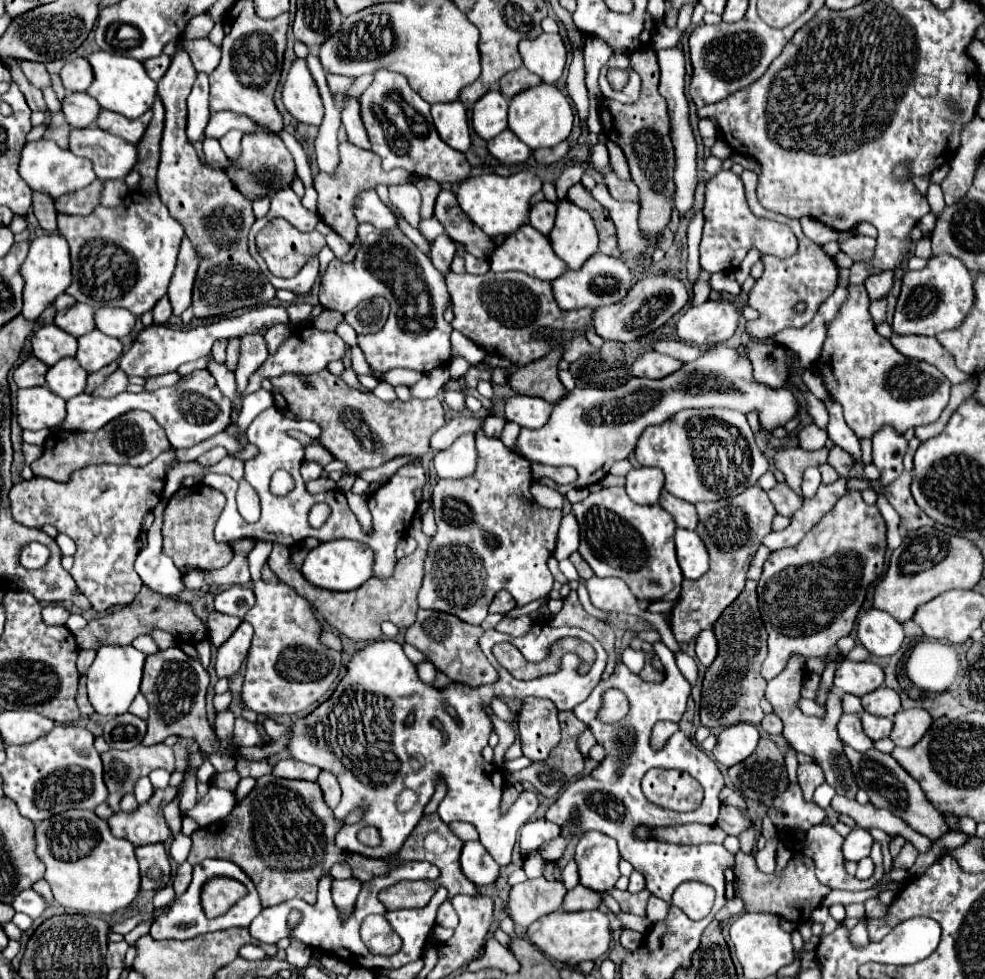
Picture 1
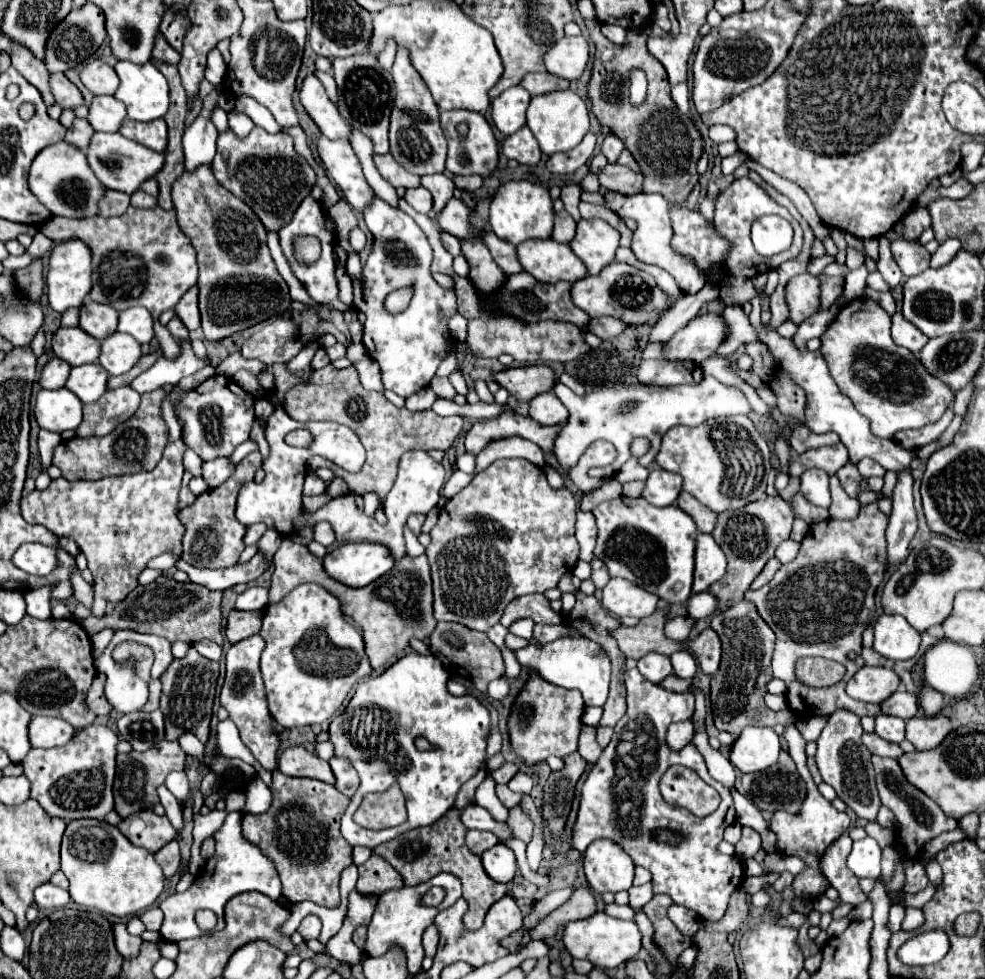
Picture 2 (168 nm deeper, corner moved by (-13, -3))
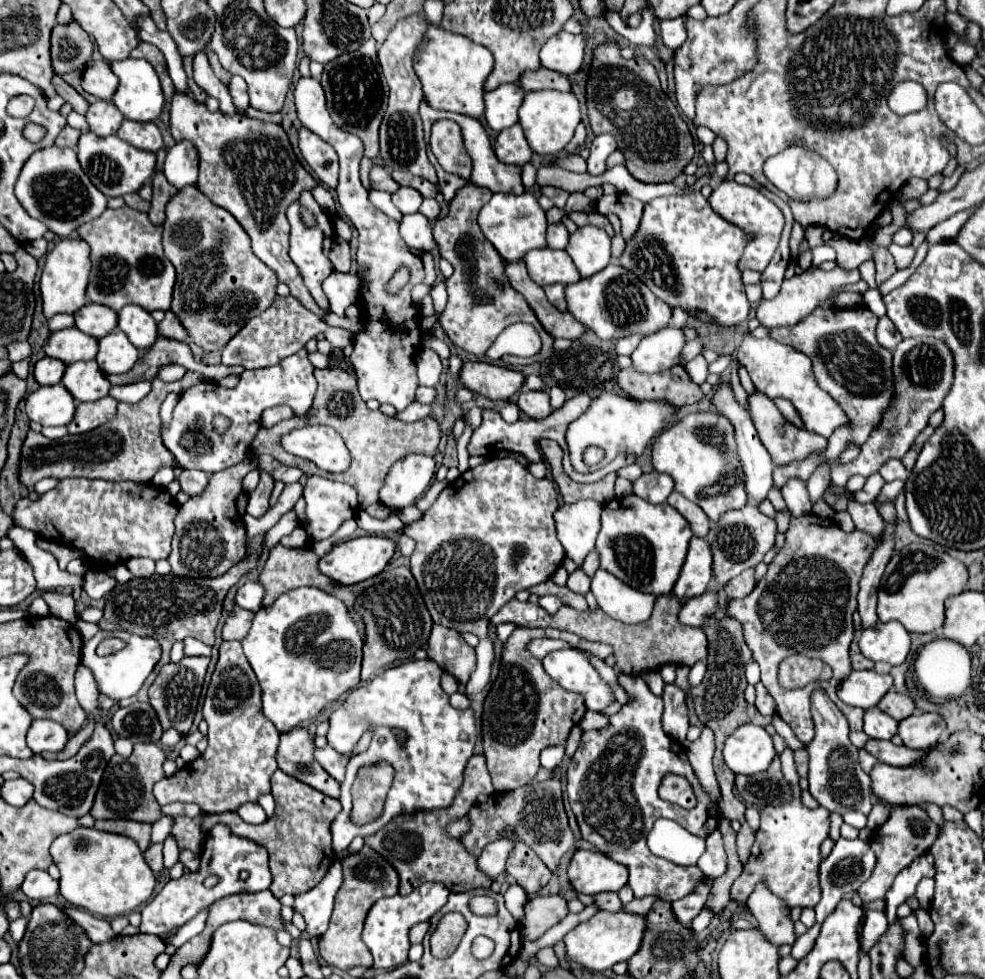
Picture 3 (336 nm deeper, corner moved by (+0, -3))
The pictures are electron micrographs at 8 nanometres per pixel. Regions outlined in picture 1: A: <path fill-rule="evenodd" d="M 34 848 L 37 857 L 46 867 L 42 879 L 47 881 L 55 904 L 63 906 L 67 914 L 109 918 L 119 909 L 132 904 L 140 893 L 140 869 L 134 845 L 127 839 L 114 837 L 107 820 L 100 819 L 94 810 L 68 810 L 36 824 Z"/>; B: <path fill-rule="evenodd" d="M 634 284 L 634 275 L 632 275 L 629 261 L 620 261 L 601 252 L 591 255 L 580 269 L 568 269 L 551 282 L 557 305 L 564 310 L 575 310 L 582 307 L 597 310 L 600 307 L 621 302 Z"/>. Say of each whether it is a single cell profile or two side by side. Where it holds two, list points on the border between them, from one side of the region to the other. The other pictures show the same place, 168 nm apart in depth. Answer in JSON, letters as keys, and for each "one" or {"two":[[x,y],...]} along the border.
{"A":"one","B":"one"}

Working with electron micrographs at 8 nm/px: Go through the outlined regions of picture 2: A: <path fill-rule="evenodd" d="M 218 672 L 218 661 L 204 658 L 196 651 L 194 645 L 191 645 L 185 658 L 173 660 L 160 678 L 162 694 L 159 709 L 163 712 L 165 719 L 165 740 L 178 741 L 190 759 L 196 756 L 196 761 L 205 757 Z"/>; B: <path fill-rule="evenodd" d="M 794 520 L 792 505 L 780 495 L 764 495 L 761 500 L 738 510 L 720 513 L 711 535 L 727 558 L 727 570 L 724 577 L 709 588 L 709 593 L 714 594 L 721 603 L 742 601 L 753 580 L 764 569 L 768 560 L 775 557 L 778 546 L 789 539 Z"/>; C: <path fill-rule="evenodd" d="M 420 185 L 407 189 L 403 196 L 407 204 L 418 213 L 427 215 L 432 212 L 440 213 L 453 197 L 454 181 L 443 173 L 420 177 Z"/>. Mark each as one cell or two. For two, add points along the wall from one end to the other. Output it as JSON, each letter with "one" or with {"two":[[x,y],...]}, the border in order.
{"A":{"two":[[177,740],[183,733],[189,731],[205,744]]},"B":"one","C":{"two":[[421,186],[425,187],[432,196],[433,211]]}}

